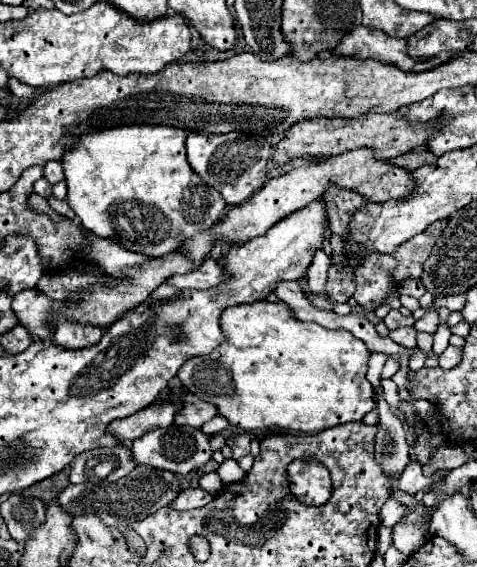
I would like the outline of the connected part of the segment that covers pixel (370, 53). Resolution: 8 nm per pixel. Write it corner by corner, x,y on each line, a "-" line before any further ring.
364,25
356,27
352,33
348,33
340,47
336,47
336,51
340,55
352,55
356,59
374,59
380,63
390,63
396,65
402,71
428,71
434,69
442,63
452,61
454,57
458,57
460,53
440,53
434,57
422,57
422,59
412,59
408,55
408,47
406,41
402,39
392,39
376,29
368,29

